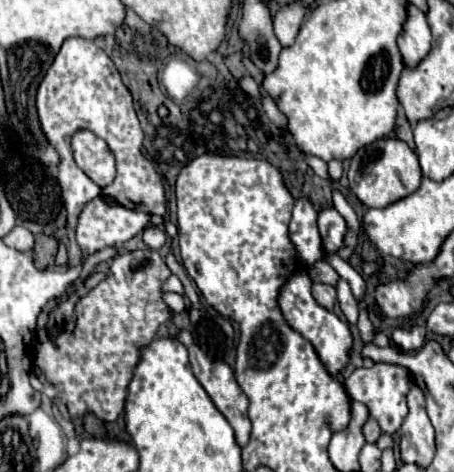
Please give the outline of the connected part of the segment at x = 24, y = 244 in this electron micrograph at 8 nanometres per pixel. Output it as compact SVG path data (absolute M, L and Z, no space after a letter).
M15 225L13 231L3 237L3 241L5 241L5 245L9 245L13 249L29 251L33 247L33 233L23 225Z

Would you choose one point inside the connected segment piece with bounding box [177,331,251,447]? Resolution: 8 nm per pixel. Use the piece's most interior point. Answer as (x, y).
(217, 379)

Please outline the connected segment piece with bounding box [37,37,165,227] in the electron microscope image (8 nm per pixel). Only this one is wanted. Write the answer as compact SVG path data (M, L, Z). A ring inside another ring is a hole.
M81 37L65 39L61 51L57 53L53 65L49 67L49 71L45 73L39 85L37 111L47 139L57 147L61 155L59 185L67 209L67 223L71 227L75 227L75 221L83 205L101 193L105 197L115 199L123 207L141 209L145 213L157 213L157 215L165 213L165 189L161 185L161 179L155 173L153 165L141 155L143 131L139 127L133 109L131 93L123 85L115 63L101 47ZM77 129L93 131L111 147L117 161L117 175L111 185L97 189L97 185L89 181L89 177L75 165L69 149L69 141Z

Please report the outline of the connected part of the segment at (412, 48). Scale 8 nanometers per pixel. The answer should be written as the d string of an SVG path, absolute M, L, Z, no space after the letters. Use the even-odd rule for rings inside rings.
M407 5L407 21L397 37L397 45L407 67L415 67L429 53L431 29L425 21L425 13L419 7Z

